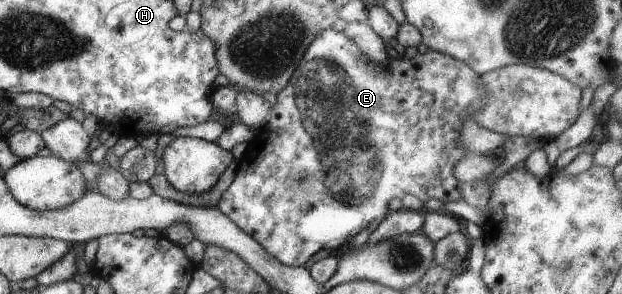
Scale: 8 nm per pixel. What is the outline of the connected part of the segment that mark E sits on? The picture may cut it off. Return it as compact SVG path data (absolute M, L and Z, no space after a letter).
M331 29L318 31L308 47L304 49L300 62L296 65L292 76L287 85L276 94L276 103L272 105L267 116L267 123L258 130L254 139L247 143L243 157L240 158L236 167L232 183L220 195L217 209L230 222L232 222L242 233L246 233L250 239L256 241L268 257L278 261L286 267L298 268L304 267L312 255L320 250L338 249L342 245L347 246L350 240L359 231L366 228L372 219L384 219L390 212L386 203L392 198L399 200L406 193L417 197L421 202L426 199L437 199L438 201L459 201L460 191L456 189L459 183L452 177L452 165L460 161L460 157L469 155L466 149L457 147L460 128L466 119L472 120L472 115L484 105L484 87L480 85L480 76L472 71L468 65L462 61L456 61L452 57L443 55L436 51L426 50L425 53L416 53L414 57L398 57L398 59L388 59L382 67L376 63L370 63L364 59L356 45L346 39L342 32L336 32Z

